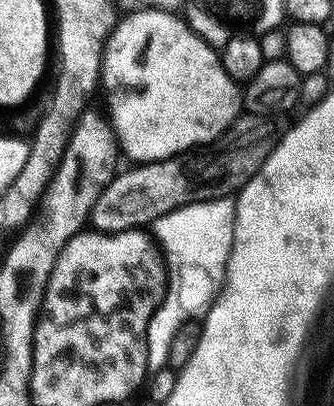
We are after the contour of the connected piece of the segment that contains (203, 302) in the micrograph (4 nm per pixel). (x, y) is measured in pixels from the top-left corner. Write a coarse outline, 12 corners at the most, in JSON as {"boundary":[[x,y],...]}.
{"boundary":[[235,200],[153,225],[165,292],[147,327],[147,366],[168,367],[183,323],[206,317],[231,257]]}

